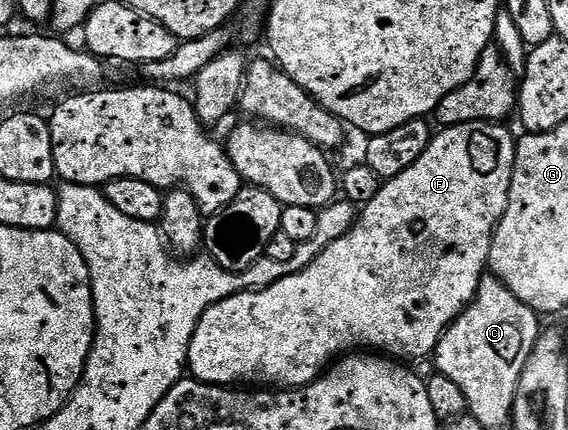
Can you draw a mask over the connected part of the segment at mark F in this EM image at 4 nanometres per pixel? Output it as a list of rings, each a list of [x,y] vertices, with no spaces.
[[[476,122],[475,124],[457,124],[451,128],[443,127],[442,133],[435,135],[431,139],[428,150],[424,150],[424,154],[420,154],[420,158],[412,166],[408,166],[408,170],[404,170],[398,176],[393,176],[391,180],[385,181],[380,190],[380,194],[376,194],[376,198],[372,198],[372,202],[368,202],[360,212],[360,215],[355,219],[353,228],[347,236],[342,236],[336,242],[332,242],[332,246],[325,248],[318,257],[312,261],[302,272],[291,272],[275,279],[273,284],[268,284],[259,287],[257,290],[247,290],[245,292],[237,292],[234,296],[229,296],[227,300],[222,300],[216,306],[212,306],[200,318],[200,322],[196,326],[196,334],[192,334],[192,342],[190,343],[190,359],[188,361],[188,372],[191,377],[205,384],[220,384],[223,386],[273,386],[278,390],[297,390],[311,384],[313,380],[317,380],[319,376],[325,373],[326,369],[331,367],[332,361],[335,358],[341,357],[343,354],[349,353],[350,348],[355,344],[355,349],[358,350],[377,350],[379,353],[385,354],[390,358],[401,358],[403,361],[411,362],[410,360],[418,360],[421,356],[426,356],[437,349],[440,338],[446,333],[450,323],[453,322],[463,310],[465,310],[471,302],[474,301],[474,296],[478,292],[478,287],[482,281],[482,277],[487,275],[488,265],[490,262],[490,247],[492,246],[492,238],[494,231],[498,228],[498,223],[502,221],[504,210],[508,206],[508,198],[510,197],[510,183],[512,182],[512,174],[514,173],[514,159],[516,158],[516,136],[506,129],[507,125],[502,122],[485,124],[484,122]]]

